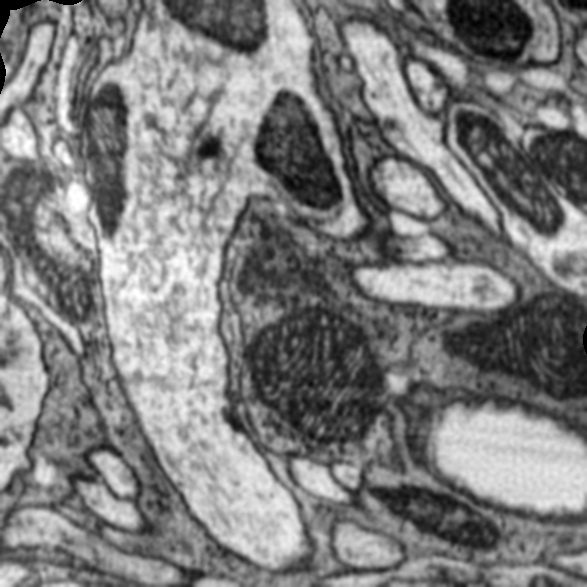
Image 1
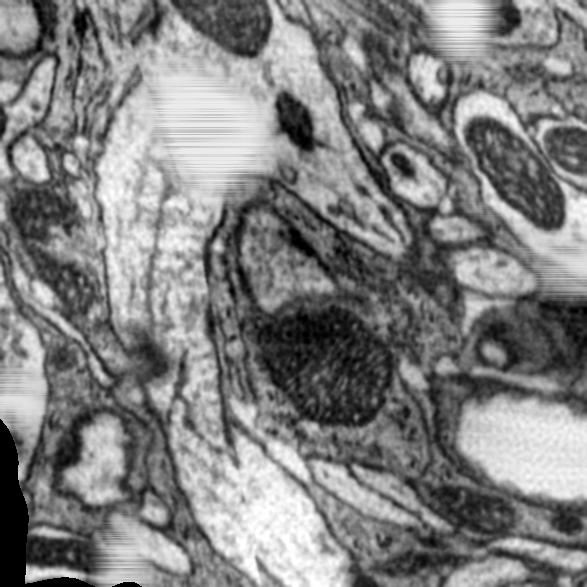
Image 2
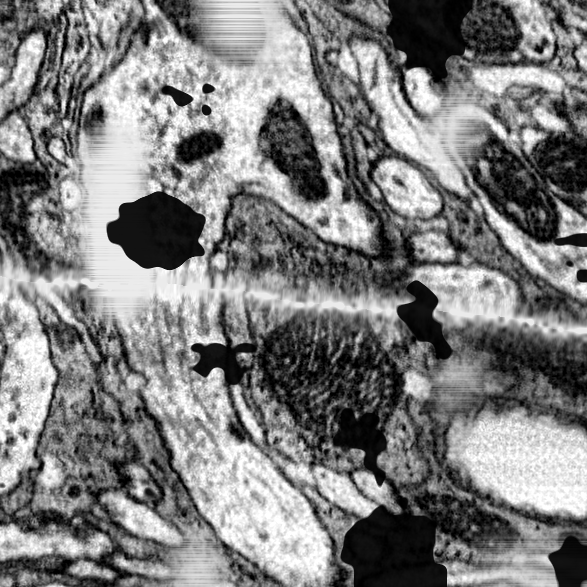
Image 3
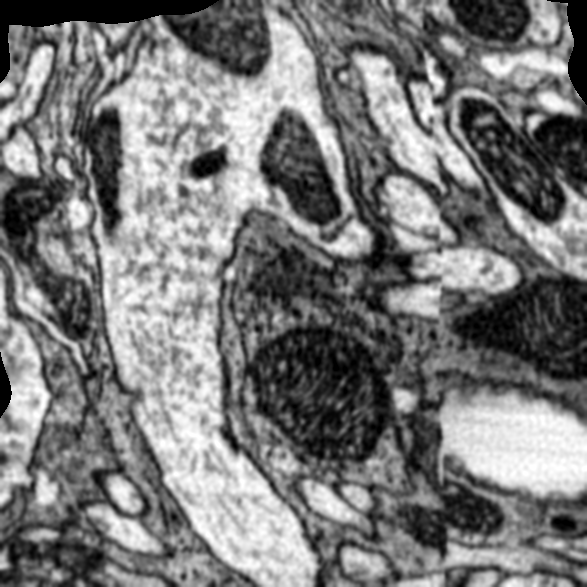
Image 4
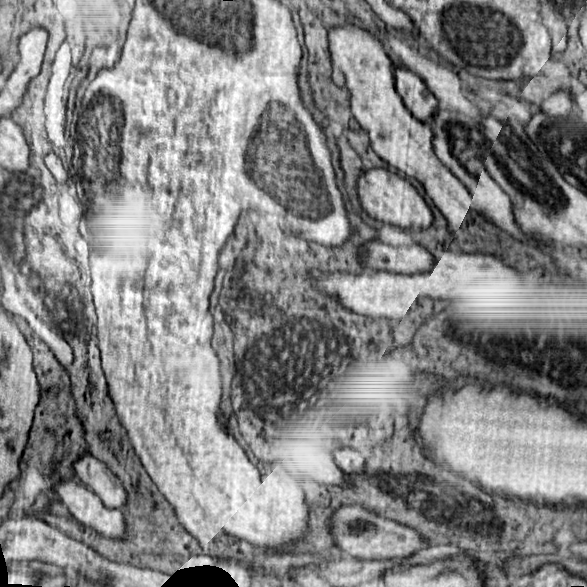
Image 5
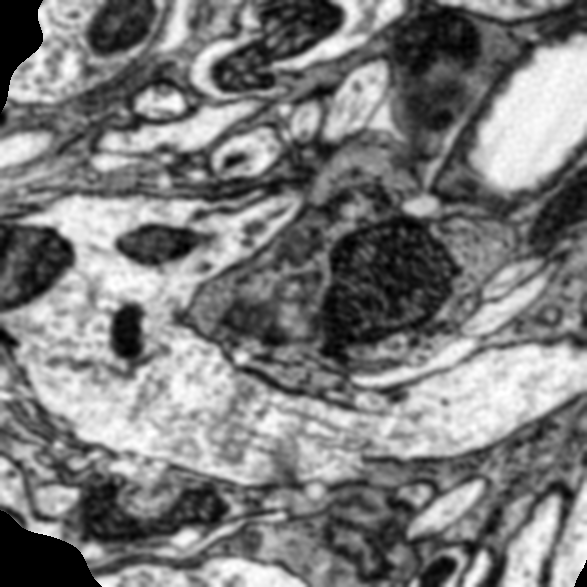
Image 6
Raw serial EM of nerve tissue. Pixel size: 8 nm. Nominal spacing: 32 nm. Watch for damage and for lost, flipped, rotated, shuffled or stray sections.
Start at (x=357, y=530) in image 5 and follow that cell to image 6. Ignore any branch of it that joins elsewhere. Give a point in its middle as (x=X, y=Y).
(x=550, y=315)

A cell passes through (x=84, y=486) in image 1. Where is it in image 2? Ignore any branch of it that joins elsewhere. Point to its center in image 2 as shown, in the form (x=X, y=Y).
(x=154, y=546)

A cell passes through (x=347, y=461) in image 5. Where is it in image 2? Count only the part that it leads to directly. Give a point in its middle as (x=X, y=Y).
(x=393, y=487)

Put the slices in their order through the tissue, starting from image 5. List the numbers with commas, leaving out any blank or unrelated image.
5, 1, 4, 3, 6, 2

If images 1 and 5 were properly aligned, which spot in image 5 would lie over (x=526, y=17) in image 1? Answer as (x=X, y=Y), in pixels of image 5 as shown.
(x=518, y=28)

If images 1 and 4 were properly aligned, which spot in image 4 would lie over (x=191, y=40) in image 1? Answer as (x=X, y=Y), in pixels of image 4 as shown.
(x=192, y=57)

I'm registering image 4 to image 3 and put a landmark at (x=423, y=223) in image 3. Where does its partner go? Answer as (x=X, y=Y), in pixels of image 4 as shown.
(x=432, y=241)

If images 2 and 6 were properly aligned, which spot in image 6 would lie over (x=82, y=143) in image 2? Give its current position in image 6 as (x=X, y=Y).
(x=61, y=443)

